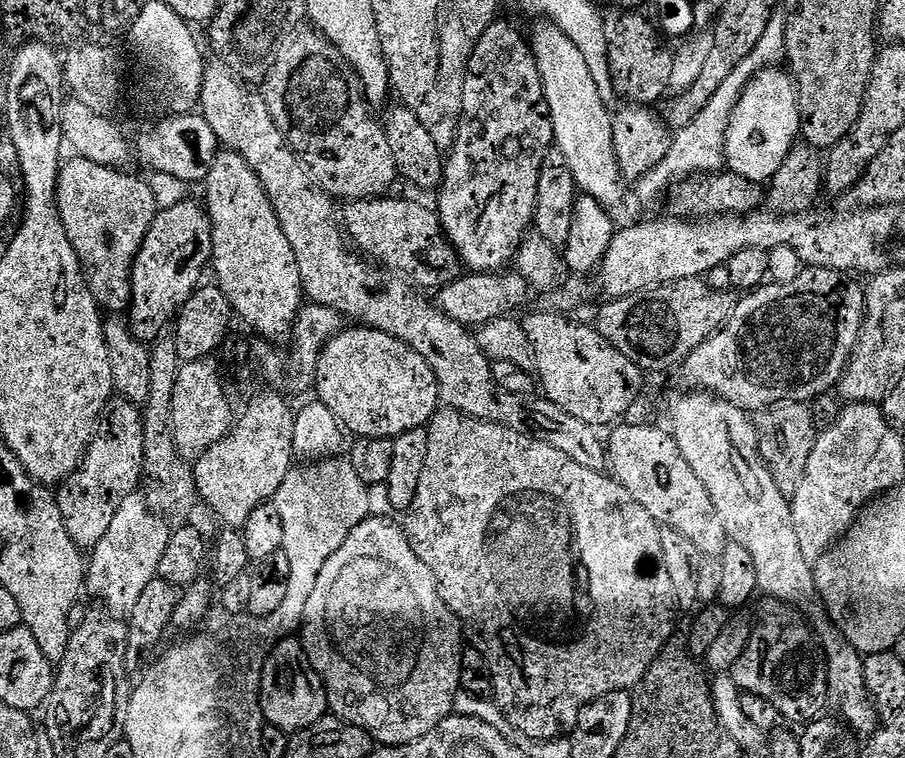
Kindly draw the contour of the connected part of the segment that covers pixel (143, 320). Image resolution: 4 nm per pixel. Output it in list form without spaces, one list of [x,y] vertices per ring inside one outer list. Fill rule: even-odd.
[[[184,200],[181,204],[172,204],[156,213],[156,221],[138,250],[132,266],[132,300],[130,307],[130,325],[133,335],[141,343],[152,346],[164,331],[173,327],[181,308],[188,299],[201,287],[204,279],[204,268],[209,267],[212,258],[212,222],[208,213],[192,200]]]

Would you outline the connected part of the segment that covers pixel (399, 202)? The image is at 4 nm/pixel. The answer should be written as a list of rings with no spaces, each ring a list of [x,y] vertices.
[[[376,197],[373,200],[356,200],[349,203],[345,207],[347,208],[345,212],[344,209],[342,212],[342,224],[347,235],[356,244],[366,246],[368,250],[372,246],[378,246],[380,252],[390,252],[390,246],[396,246],[396,248],[402,246],[400,252],[396,248],[392,248],[392,250],[394,250],[394,254],[400,254],[402,256],[403,262],[412,262],[412,266],[418,266],[415,275],[420,286],[426,286],[430,280],[436,280],[440,286],[443,286],[459,279],[463,275],[464,266],[456,253],[456,249],[440,234],[438,236],[436,233],[431,232],[432,226],[437,227],[439,225],[439,215],[434,210],[432,212],[430,209],[412,200],[394,197]]]

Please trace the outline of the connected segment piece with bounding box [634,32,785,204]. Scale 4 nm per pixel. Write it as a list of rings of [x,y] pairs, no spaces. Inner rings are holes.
[[[767,32],[758,41],[756,49],[727,76],[726,82],[719,87],[718,92],[711,98],[710,104],[696,118],[692,124],[675,133],[670,154],[662,158],[662,162],[653,169],[647,170],[640,180],[635,181],[636,196],[644,204],[656,204],[665,199],[673,187],[689,178],[699,177],[701,174],[716,174],[725,167],[724,143],[726,130],[746,86],[760,72],[771,69],[785,59],[784,40],[782,36],[771,36]]]

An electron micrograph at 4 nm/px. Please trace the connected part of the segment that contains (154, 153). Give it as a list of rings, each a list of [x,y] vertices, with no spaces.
[[[181,114],[161,119],[158,127],[136,141],[136,152],[154,170],[182,182],[203,183],[220,153],[220,143],[210,124],[199,114]]]

